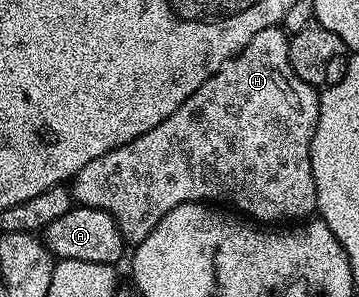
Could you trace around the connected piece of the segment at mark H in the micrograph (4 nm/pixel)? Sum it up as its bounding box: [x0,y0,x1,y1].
[72,27,320,246]

